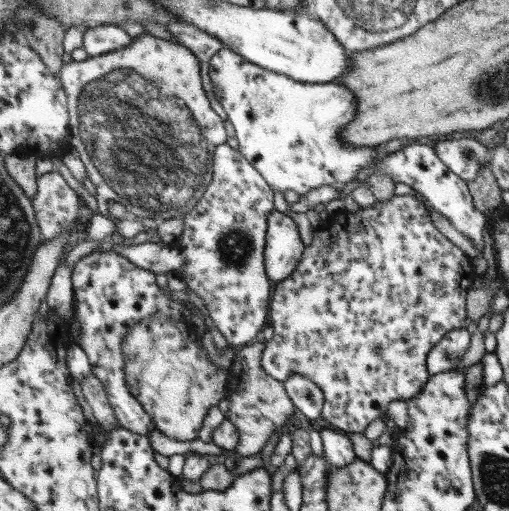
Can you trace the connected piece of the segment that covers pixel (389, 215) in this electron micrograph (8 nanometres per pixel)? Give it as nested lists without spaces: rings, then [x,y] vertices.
[[[395,196],[384,203],[375,202],[372,207],[358,208],[358,211],[348,212],[340,210],[332,214],[326,222],[312,224],[311,244],[304,246],[302,257],[296,268],[288,278],[274,283],[269,299],[267,315],[268,325],[273,328],[272,337],[264,341],[260,357],[260,366],[269,377],[283,382],[292,373],[301,374],[309,378],[323,394],[321,416],[334,428],[344,433],[362,433],[364,428],[372,422],[380,412],[384,411],[392,400],[406,400],[416,396],[421,386],[427,381],[429,374],[425,365],[428,351],[447,333],[455,328],[466,328],[469,319],[466,316],[464,296],[471,288],[476,274],[470,264],[471,258],[464,255],[456,246],[452,245],[440,234],[430,221],[427,211],[421,203],[412,196]]]

